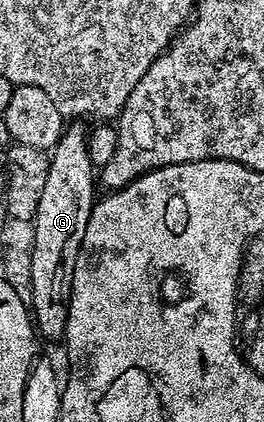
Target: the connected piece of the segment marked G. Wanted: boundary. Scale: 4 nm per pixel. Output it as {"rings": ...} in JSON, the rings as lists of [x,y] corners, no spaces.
{"rings":[[[71,124],[64,129],[55,149],[50,151],[49,176],[41,192],[41,204],[33,219],[35,239],[29,244],[32,258],[32,302],[29,313],[40,339],[62,339],[67,332],[67,299],[71,296],[73,268],[85,240],[91,209],[95,207],[97,174],[87,147],[88,131]]]}

